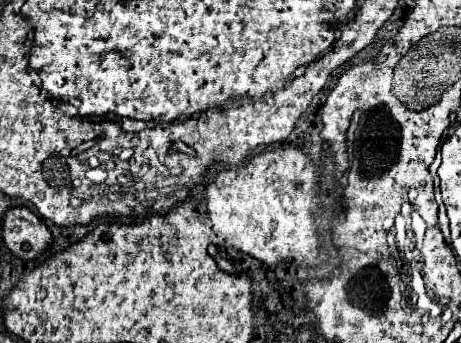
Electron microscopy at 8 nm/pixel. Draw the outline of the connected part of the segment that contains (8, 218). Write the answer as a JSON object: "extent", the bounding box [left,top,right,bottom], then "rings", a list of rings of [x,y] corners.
{"extent":[3,208,53,260],"rings":[[[13,208],[5,214],[3,240],[21,260],[35,260],[53,244],[49,228],[27,208]]]}

